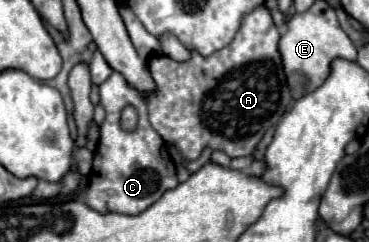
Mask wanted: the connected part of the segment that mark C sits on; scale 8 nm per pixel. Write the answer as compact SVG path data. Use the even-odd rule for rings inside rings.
M113 72L101 84L101 106L105 108L107 116L101 124L101 138L95 150L89 186L83 192L85 202L87 206L91 206L101 214L105 212L117 212L129 216L141 214L153 202L157 202L163 196L163 192L179 184L175 176L175 162L167 152L165 140L149 124L145 98L135 88L131 88L119 72ZM125 106L133 106L137 110L139 120L133 132L121 128L121 110Z

